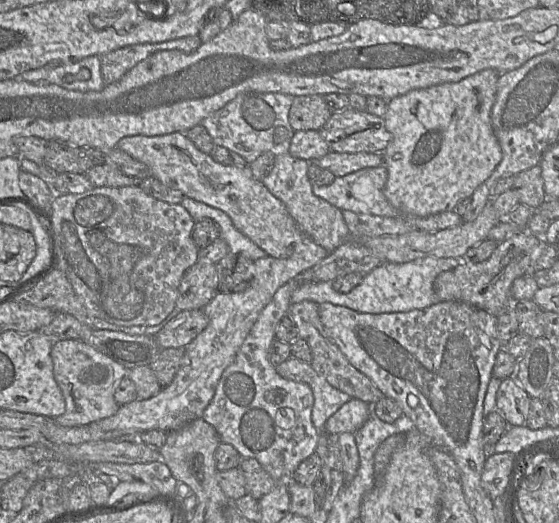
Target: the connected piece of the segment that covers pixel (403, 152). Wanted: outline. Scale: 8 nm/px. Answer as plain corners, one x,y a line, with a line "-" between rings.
484,69
470,75
461,81
453,83
438,84
429,88
415,89
404,95
395,97
388,101
387,111
384,116
385,127
391,133
392,139
386,149
381,153
384,164
388,171
388,179
384,193
389,203
403,214
418,217
428,217
442,212
453,211
459,201
472,197
474,191
482,185
493,173
502,160
502,150
494,134
491,123
491,111
496,99
497,82
500,73
494,69

